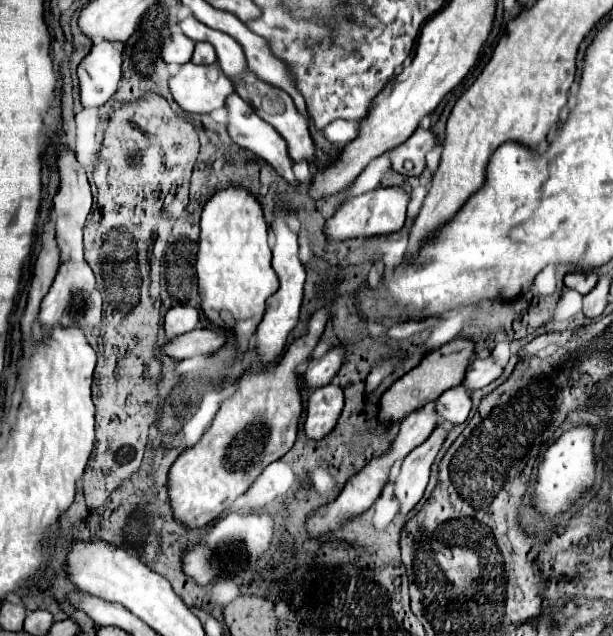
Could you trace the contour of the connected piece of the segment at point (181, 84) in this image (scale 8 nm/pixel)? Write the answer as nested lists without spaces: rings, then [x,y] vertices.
[[[218,63],[212,65],[180,65],[178,73],[168,79],[174,101],[190,113],[210,113],[224,107],[228,93],[234,91],[232,81],[222,73]]]

